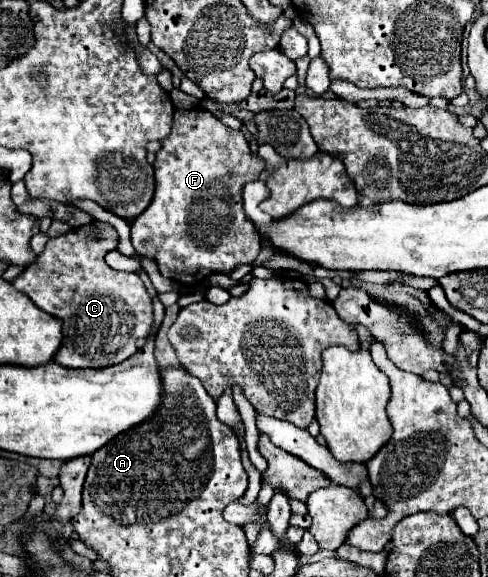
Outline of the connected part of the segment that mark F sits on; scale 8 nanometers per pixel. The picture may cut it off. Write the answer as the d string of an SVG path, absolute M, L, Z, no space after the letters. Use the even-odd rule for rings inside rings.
M177 109L173 115L171 133L161 141L161 149L157 151L153 167L157 181L155 195L147 211L131 221L131 241L139 255L153 257L157 261L163 277L175 279L183 285L199 285L211 273L231 273L237 265L251 263L259 255L261 239L255 231L255 225L243 211L243 185L259 179L259 173L263 171L263 159L251 153L241 131L223 125L205 109ZM221 191L225 193L223 199L215 195Z

